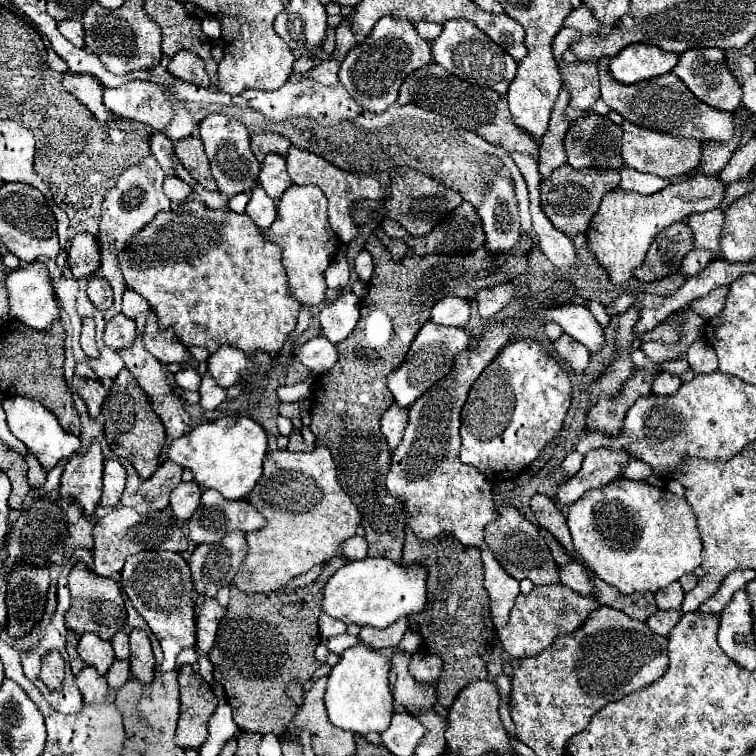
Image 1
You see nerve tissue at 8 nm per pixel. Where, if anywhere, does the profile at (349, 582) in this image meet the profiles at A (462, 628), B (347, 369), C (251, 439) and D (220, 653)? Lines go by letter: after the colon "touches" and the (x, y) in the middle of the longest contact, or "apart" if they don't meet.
A: touches (426, 585)
B: touches (384, 556)
C: apart
D: touches (327, 582)

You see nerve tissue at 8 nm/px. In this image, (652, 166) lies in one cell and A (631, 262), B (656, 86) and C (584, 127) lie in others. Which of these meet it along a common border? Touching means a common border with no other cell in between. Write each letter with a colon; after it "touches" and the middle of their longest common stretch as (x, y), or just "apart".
A: touches (683, 176)
B: touches (662, 132)
C: touches (622, 146)

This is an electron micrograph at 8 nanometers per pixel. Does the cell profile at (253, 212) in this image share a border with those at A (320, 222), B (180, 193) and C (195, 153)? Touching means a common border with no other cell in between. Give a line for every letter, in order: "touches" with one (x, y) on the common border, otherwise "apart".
A: touches (274, 218)
B: apart
C: apart

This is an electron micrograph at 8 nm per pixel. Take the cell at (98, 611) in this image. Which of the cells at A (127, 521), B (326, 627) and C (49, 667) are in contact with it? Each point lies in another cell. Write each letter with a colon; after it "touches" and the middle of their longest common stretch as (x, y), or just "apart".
A: touches (95, 572)
B: apart
C: apart

